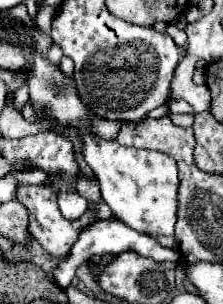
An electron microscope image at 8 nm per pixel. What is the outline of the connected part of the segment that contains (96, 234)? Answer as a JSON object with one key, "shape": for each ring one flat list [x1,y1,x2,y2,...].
{"shape":[[110,218,110,220,100,220,92,226,88,226,82,234,80,234,80,240,74,244,74,248,70,250,70,258,66,262,62,262,56,270,54,270,54,278,56,278,56,284,60,288,68,288,70,286,70,280,74,278,76,274,76,268,84,262,88,262,92,256,118,256,122,252,136,252,140,256,148,256,148,258,154,258,158,262,164,262,164,260,170,260,170,262,178,262,178,254,170,248,164,248,156,238,152,236,144,236,132,228,128,228,124,222,116,220,116,218]]}

